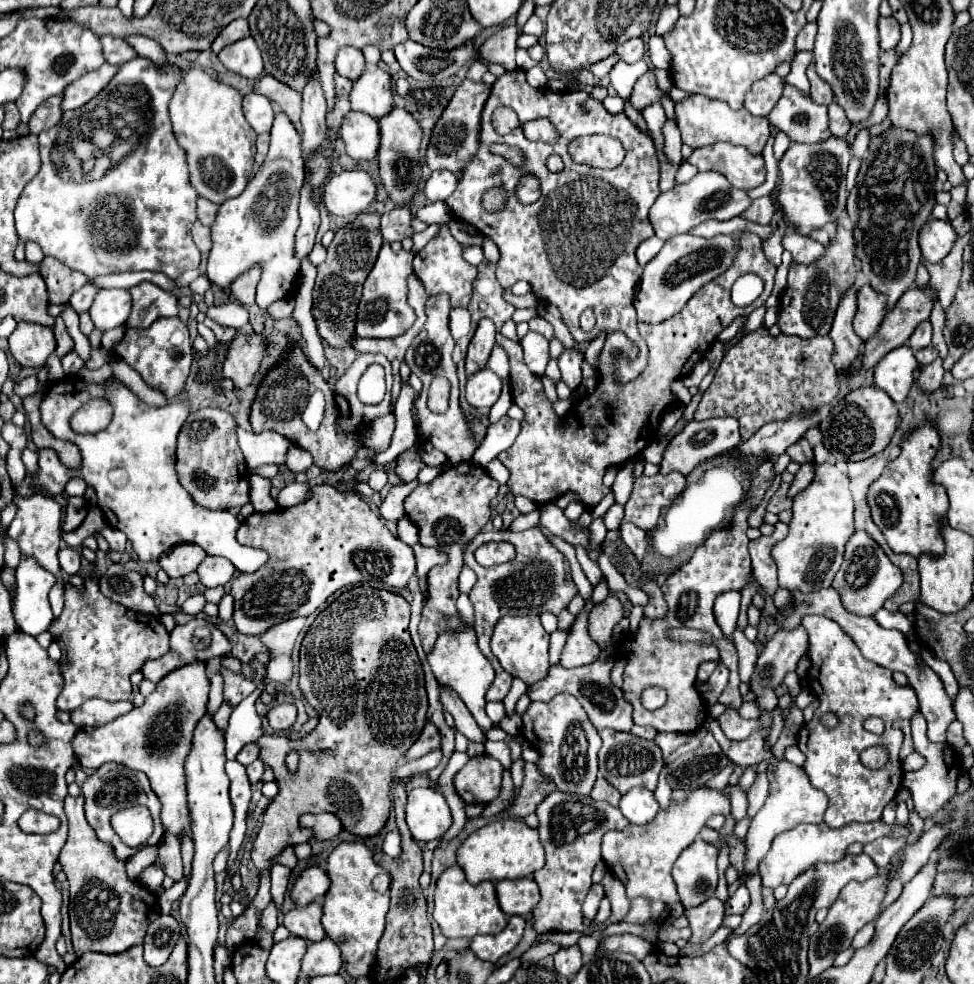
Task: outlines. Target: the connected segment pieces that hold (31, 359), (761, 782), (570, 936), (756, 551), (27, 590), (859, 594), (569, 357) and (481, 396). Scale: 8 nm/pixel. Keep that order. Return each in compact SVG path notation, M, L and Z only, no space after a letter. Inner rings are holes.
M19 322L13 334L9 336L11 356L27 368L43 368L49 354L55 350L53 330L41 324Z
M759 772L755 776L755 784L751 786L749 790L749 810L747 810L747 816L753 818L755 812L763 806L765 798L767 798L767 792L769 792L769 780L767 780L767 772Z
M556 932L550 936L541 937L541 942L552 942L561 945L561 947L569 947L576 945L581 936L586 935L580 932Z
M777 522L775 532L771 536L761 536L759 540L749 542L749 554L751 554L751 566L757 582L761 584L763 592L773 596L777 590L777 566L775 560L771 558L771 548L775 542L783 540L787 536L787 524Z
M21 554L17 566L17 600L15 600L15 622L25 634L37 636L47 632L53 614L49 604L49 590L55 586L57 578L43 570L35 558Z
M855 530L855 534L851 536L851 540L847 542L845 560L841 564L841 570L835 574L833 584L831 584L839 592L843 606L851 614L871 616L879 608L883 608L885 600L895 590L899 590L901 584L903 584L901 570L897 570L895 564L891 564L891 560L887 558L887 554L883 550L879 550L879 546L869 538L869 534L865 534L863 530Z
M563 350L559 356L559 368L561 378L567 382L571 390L575 390L581 384L581 364L585 360L583 350Z
M483 368L469 376L467 380L467 402L473 408L491 408L501 394L501 378L489 370Z

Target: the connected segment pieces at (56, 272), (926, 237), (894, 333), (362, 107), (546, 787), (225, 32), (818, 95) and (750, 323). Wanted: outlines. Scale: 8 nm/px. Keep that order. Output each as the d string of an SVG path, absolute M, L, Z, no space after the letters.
M51 256L43 258L43 262L39 266L39 274L43 276L43 280L47 284L51 304L69 302L71 294L75 290L79 290L85 282L89 282L89 278L85 274L67 268L63 262L59 262L57 258L51 258Z
M927 220L919 232L919 246L925 262L941 262L953 248L957 234L947 220Z
M913 286L909 288L901 298L899 302L895 304L895 308L883 318L877 334L873 338L869 338L865 342L865 354L863 354L863 366L865 368L873 368L887 352L891 352L893 348L899 348L903 344L907 344L909 336L913 334L913 330L917 328L919 322L923 320L929 320L929 314L931 314L931 308L933 308L933 302L937 300L937 294L931 286L925 286L925 288L919 288L919 286Z
M365 70L355 82L351 90L351 108L355 112L365 112L377 120L387 116L393 110L393 82L391 76L381 70Z
M523 762L523 772L525 772L525 778L521 784L521 792L515 798L515 802L509 806L509 814L519 816L519 818L525 818L527 814L531 814L537 808L537 804L549 792L555 790L555 784L549 778L545 778L543 774L539 774L535 764Z
M239 18L239 22L231 22L229 26L225 26L221 30L221 34L219 34L219 38L215 38L211 50L213 50L213 54L219 54L223 46L233 44L233 42L237 42L241 38L247 38L247 36L249 36L249 24L247 24L247 20Z
M813 64L807 68L807 78L809 78L809 82L811 82L811 98L813 98L817 104L829 106L829 104L833 102L831 86L829 86L827 82L823 82L823 80L817 76Z
M759 308L759 310L751 312L751 316L747 318L745 326L743 326L739 332L743 332L743 334L751 334L751 332L763 328L763 314L765 314L765 308Z

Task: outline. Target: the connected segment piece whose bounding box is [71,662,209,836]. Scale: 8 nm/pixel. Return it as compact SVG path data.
M191 662L181 670L173 670L157 684L157 690L145 698L143 706L133 708L101 728L81 728L71 742L79 764L97 770L105 762L117 762L131 770L145 772L153 792L163 804L161 822L165 830L175 836L189 832L183 762L187 750L191 750L191 734L207 710L207 694L209 680L203 662Z

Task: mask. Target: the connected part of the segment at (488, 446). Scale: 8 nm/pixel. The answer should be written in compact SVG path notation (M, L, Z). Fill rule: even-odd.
M503 416L497 424L489 426L485 440L473 454L473 462L477 462L477 466L487 466L489 460L495 458L499 452L507 450L517 436L519 436L519 420Z

